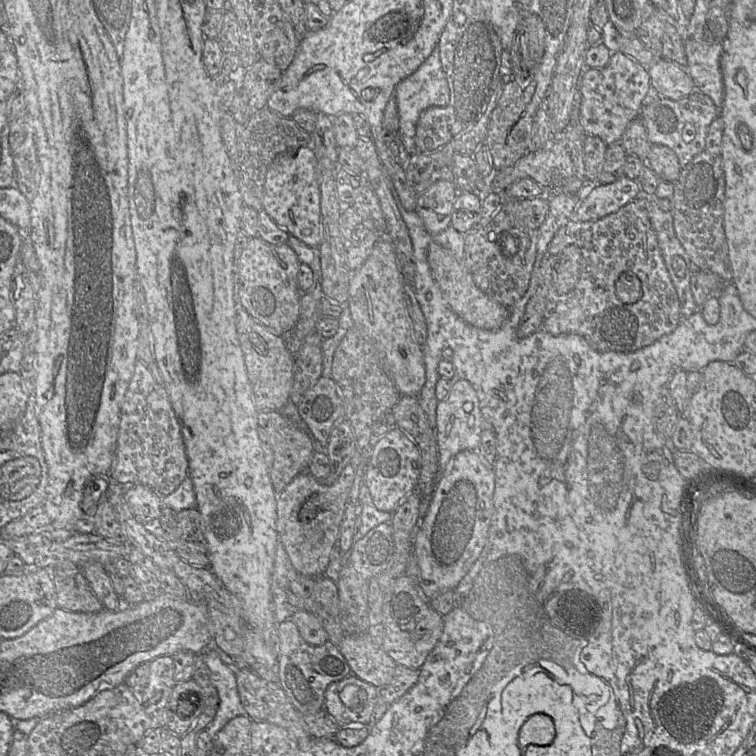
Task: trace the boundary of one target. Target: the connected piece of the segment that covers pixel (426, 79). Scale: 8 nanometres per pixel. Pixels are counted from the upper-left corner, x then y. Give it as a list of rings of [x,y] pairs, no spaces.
[[[436,47],[429,57],[411,75],[403,79],[395,88],[393,96],[396,99],[399,116],[398,133],[404,143],[405,136],[416,136],[417,124],[424,110],[431,106],[446,106],[450,99],[450,88],[443,70],[439,48]]]

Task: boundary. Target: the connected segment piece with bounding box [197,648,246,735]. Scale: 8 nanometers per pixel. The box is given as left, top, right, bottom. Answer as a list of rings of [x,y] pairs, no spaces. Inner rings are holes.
[[[210,648],[197,656],[204,660],[219,697],[218,708],[212,722],[201,732],[217,735],[231,719],[245,716],[246,713],[237,690],[236,674],[221,661],[217,650]]]

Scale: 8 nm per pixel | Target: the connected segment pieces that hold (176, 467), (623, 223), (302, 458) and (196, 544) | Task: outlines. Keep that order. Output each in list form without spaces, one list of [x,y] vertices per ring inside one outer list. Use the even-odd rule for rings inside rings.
[[[138,359],[121,404],[116,461],[111,477],[123,491],[128,487],[141,485],[162,498],[174,492],[189,478],[181,425],[168,393],[163,384],[156,381],[151,370]]]
[[[640,196],[639,198],[627,203],[617,212],[609,214],[595,221],[575,220],[573,215],[569,222],[557,231],[544,255],[544,257],[552,257],[551,263],[549,261],[546,263],[545,275],[541,275],[539,272],[538,278],[541,293],[544,297],[542,308],[543,328],[546,331],[554,335],[565,333],[578,334],[587,339],[588,343],[599,352],[630,353],[653,344],[661,337],[672,333],[676,329],[681,320],[680,302],[676,288],[673,284],[673,281],[669,275],[664,259],[662,257],[656,234],[652,229],[649,214],[647,209],[645,208],[645,200],[646,196]],[[624,273],[635,273],[640,278],[642,295],[637,301],[632,303],[624,302],[617,293],[617,281]]]
[[[280,411],[260,412],[258,422],[260,431],[265,436],[265,442],[273,453],[273,463],[270,469],[273,488],[276,493],[280,493],[297,474],[307,470],[314,453],[314,441],[310,434],[296,427],[294,422]]]
[[[197,508],[176,512],[171,522],[166,525],[162,540],[189,565],[210,569],[208,547]]]

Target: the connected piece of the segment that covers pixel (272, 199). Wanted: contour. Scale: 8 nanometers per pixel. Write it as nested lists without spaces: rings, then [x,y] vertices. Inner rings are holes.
[[[311,146],[285,152],[271,162],[265,178],[263,210],[290,235],[312,247],[318,247],[322,240],[320,200],[317,158]]]

